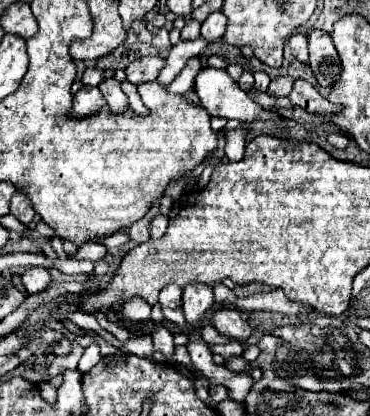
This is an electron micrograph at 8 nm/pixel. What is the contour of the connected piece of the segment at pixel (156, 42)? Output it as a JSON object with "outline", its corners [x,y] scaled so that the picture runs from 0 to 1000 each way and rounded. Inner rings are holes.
{"outline":[[[424,70],[424,75],[419,75],[419,84],[414,84],[414,113],[424,113],[430,123],[446,123],[446,118],[462,113],[451,70]]]}

